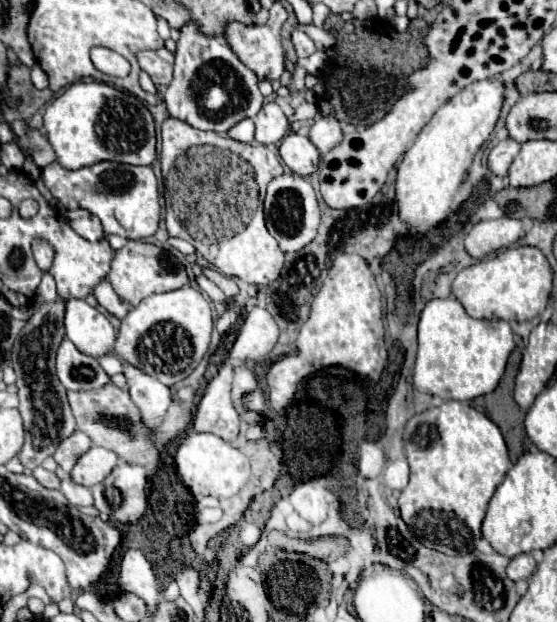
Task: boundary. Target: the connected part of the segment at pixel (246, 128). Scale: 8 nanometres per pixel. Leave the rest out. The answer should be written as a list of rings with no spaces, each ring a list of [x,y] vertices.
[[[244,118],[242,122],[234,124],[228,130],[228,136],[232,140],[238,140],[238,142],[252,142],[254,140],[254,122],[250,118]]]

